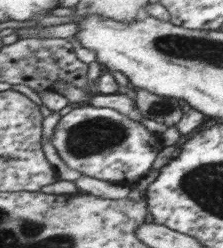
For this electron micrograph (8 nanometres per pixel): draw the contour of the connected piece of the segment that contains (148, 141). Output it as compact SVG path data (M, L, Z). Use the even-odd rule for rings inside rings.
M89 105L71 110L62 116L51 138L52 145L70 169L83 176L118 185L132 186L144 172L148 172L162 150L160 138L149 132L145 125L112 108Z

